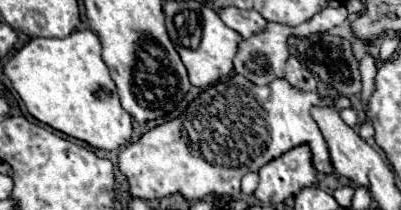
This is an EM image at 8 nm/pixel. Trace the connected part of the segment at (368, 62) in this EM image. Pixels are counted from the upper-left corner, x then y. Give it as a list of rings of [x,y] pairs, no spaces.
[[[365,54],[363,60],[361,60],[361,64],[359,64],[359,68],[361,68],[361,78],[363,78],[361,100],[363,100],[363,104],[367,106],[367,100],[369,100],[371,92],[373,92],[373,76],[375,76],[375,72],[377,72],[377,60],[375,60],[371,54]]]

